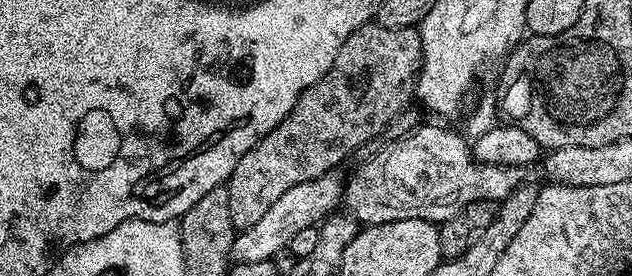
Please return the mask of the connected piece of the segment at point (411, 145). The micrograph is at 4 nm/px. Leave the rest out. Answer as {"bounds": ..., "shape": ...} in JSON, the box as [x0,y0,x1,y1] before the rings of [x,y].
{"bounds":[341,124,524,226],"shape":[[[423,124],[401,138],[388,141],[388,146],[381,147],[368,162],[361,163],[352,172],[351,179],[346,179],[341,199],[342,205],[347,205],[346,213],[363,226],[389,224],[393,220],[425,220],[442,224],[460,214],[469,204],[498,204],[524,185],[524,167],[485,164],[475,157],[468,139],[464,138],[443,126]]]}

